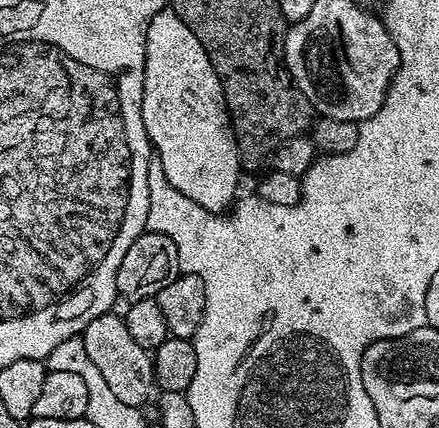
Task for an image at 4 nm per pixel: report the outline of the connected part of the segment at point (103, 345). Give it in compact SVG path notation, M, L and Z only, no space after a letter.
M109 313L90 321L82 332L86 352L90 360L98 365L103 380L110 385L110 390L123 404L143 408L144 402L151 397L156 387L156 368L153 356L130 337L130 329L126 329L123 318L119 314Z

